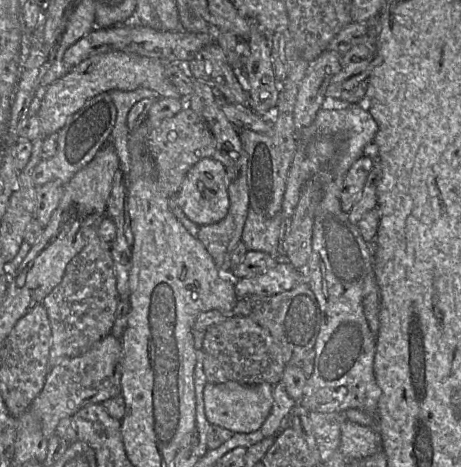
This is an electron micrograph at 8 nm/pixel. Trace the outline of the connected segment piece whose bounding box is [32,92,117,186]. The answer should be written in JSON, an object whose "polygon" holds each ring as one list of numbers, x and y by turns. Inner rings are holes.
{"polygon":[[103,92,91,98,59,130,56,154,49,159,42,158,33,169,32,180,35,186,51,181,67,184,73,175,89,163,96,153,110,141,116,122,117,109,108,93]]}

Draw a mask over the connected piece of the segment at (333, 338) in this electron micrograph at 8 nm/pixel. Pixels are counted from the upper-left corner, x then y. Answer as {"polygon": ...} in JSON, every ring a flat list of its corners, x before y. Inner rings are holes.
{"polygon":[[365,102,357,104,357,105,349,105,347,108,342,109,321,109,313,122,303,129,298,136,298,142,304,142,305,144,305,152,306,158,301,166,302,168,302,176,307,174,307,180,310,177,317,177,323,187,323,197,318,205,315,216,314,216,314,224,313,224,313,231,312,231,312,252,308,263,304,268,301,268,303,275,305,276,305,280,309,283,311,290,313,291,319,307,321,311,321,324,319,333,315,342,314,350,316,353,315,361,314,361,314,368,311,375,307,376,306,383,303,390,303,397,301,400,301,405,308,411,308,412,321,412,321,413,331,413,331,412,345,412,348,409,358,409,371,418,374,419,377,427,376,429,379,431,378,428,378,401,381,395,381,390,376,382,375,374,374,374,374,356,376,351,376,335,371,331,368,321,364,314,363,304,362,304,362,293,363,293,363,286,364,280,366,275,373,270,373,246,371,243,366,242,362,237,358,225,353,224,350,222,348,218,348,213,344,212,341,208,340,202,340,195,343,188,344,178,350,169,350,167,362,156,370,155,374,157,374,152,372,152,372,144,374,141,374,137,378,131,378,125,367,109,367,105]]}

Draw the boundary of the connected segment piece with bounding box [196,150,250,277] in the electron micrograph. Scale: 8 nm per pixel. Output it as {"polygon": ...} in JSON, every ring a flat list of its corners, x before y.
{"polygon":[[242,150,237,162,226,168,229,209,227,215,219,222,199,227,196,238,201,241,213,258,220,274,229,276,231,271,231,253,241,241,243,228,249,209,249,194,247,185,248,155]]}

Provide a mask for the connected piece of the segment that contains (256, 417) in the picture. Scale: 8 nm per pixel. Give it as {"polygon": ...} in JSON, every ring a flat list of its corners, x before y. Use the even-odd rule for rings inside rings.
{"polygon":[[236,381,212,384,207,382,203,390,204,411,211,424,234,433,251,433,266,420,273,404,273,386,267,382,243,385]]}

